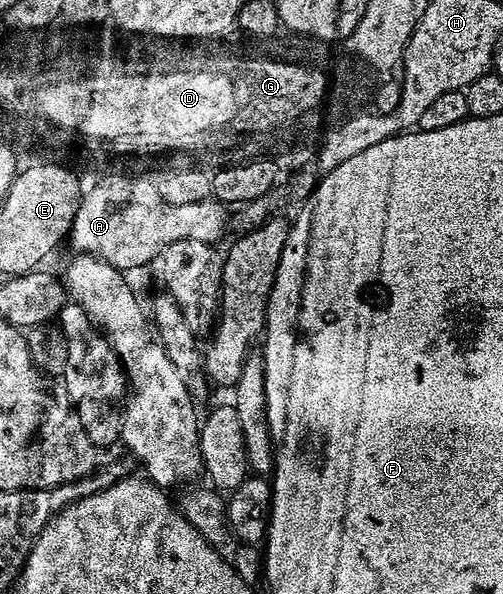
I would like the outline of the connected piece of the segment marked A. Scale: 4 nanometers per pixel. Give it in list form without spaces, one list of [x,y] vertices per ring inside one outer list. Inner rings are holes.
[[[109,172],[95,181],[98,182],[82,194],[68,245],[78,253],[99,257],[123,271],[138,269],[150,260],[161,258],[164,250],[180,239],[200,239],[200,243],[214,245],[225,235],[226,224],[232,221],[231,210],[221,201],[183,203],[181,207],[176,207],[176,203],[164,203],[153,180],[146,175]]]

